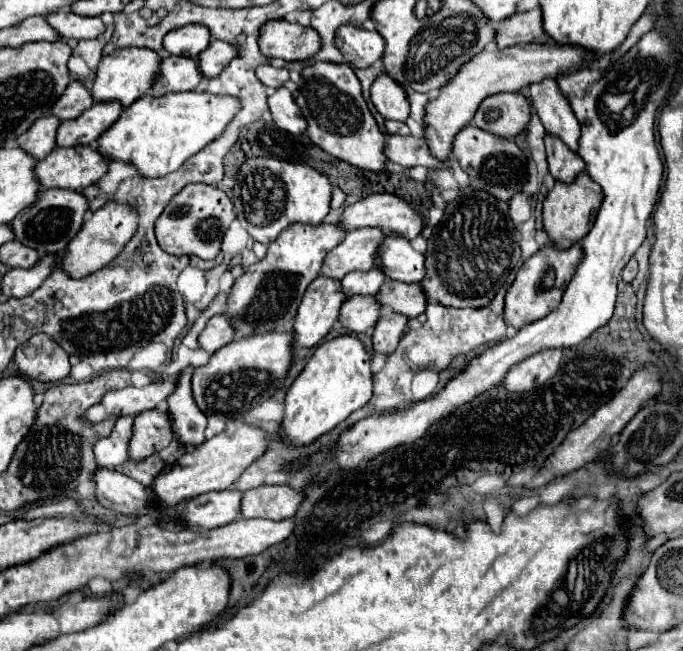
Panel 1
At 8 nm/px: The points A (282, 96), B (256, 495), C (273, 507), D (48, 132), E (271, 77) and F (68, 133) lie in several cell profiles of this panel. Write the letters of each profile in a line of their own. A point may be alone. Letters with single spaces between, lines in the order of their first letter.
A
B C
D
E
F

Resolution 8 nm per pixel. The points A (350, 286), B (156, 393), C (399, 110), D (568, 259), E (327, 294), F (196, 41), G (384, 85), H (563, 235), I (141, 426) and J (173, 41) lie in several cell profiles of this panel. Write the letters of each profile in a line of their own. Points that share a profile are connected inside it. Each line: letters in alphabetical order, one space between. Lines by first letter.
A
B
C G
D
E
F J
H
I

